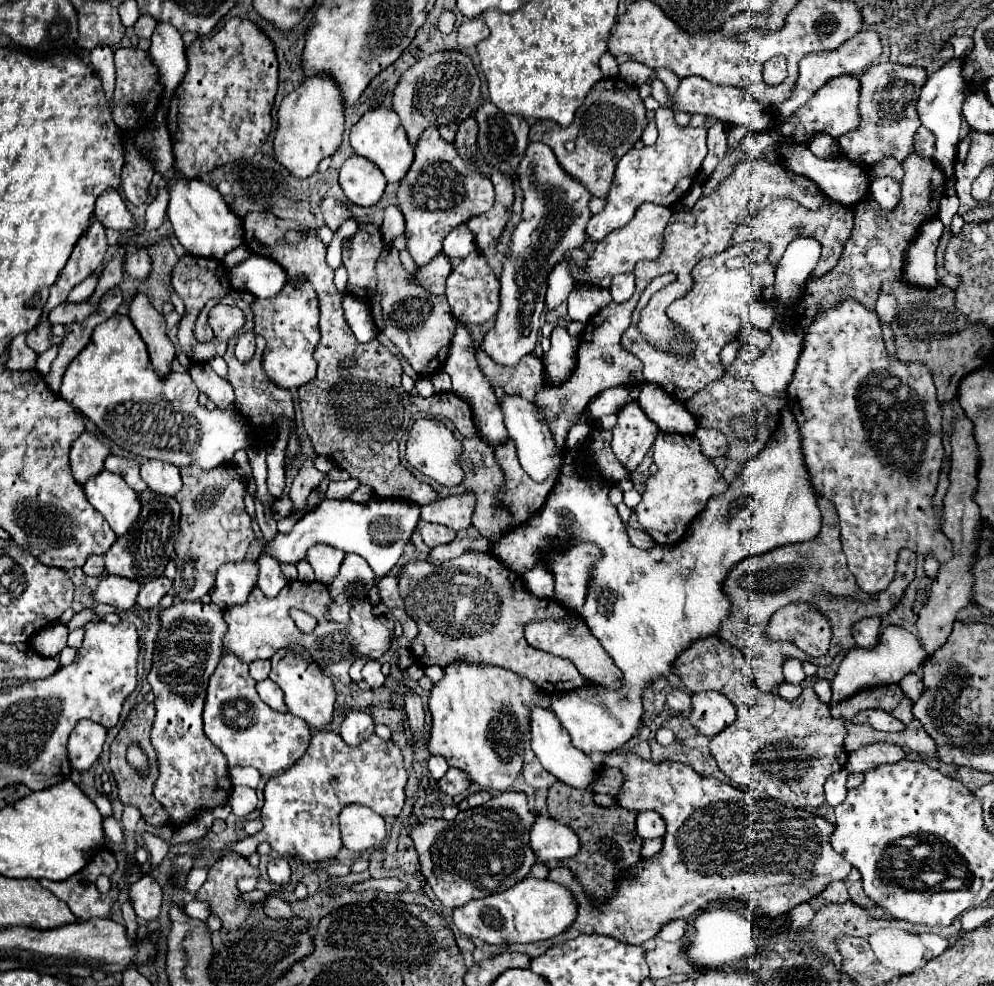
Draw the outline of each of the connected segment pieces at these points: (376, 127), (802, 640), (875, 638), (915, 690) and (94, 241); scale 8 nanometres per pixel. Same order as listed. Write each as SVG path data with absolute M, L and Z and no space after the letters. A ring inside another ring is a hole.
M376 109L376 111L364 113L362 119L350 131L350 145L356 155L372 161L384 173L386 181L394 185L402 181L402 175L406 175L406 171L410 169L410 163L414 161L414 153L412 153L414 149L408 143L406 131L394 111Z
M790 603L772 615L766 635L792 641L812 657L820 657L830 645L830 621L812 603Z
M868 617L862 621L856 621L852 627L852 635L858 647L874 649L880 641L880 617Z
M910 673L902 683L900 683L902 691L912 699L916 701L920 695L922 695L922 677L918 673Z
M92 221L82 239L78 239L78 243L74 245L74 251L66 267L60 271L56 283L50 287L50 297L44 305L44 315L46 311L50 313L56 305L64 303L70 291L102 265L106 251L108 251L106 227L102 225L102 221Z

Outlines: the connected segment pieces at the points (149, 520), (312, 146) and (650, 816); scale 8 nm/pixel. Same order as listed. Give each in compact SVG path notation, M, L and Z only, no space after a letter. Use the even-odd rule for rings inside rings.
M142 491L140 501L142 501L142 513L138 523L132 527L130 533L118 537L116 543L106 551L106 571L110 575L120 575L136 579L138 583L148 583L164 573L164 567L174 553L174 543L178 539L178 527L180 527L180 505L172 497L156 499L152 491Z
M318 73L306 77L300 87L296 87L290 95L284 97L278 109L278 129L274 139L276 159L296 177L310 177L318 163L336 153L342 143L344 131L344 107L346 101L342 97L340 87L328 73Z
M642 811L636 817L636 831L642 839L662 837L664 835L664 819L656 811Z

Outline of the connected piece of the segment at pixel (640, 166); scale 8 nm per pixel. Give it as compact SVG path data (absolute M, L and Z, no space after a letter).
M660 107L656 111L656 127L658 141L652 147L630 149L620 159L606 207L588 221L586 233L594 241L600 241L606 233L630 223L642 203L656 203L666 207L676 205L694 183L706 157L706 127L680 127L668 107Z

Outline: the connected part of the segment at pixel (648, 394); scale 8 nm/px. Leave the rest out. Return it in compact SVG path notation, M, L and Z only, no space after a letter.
M646 383L642 385L638 403L646 415L660 427L664 433L682 433L682 435L692 435L698 427L696 419L686 411L684 403L674 399L672 395L666 395L662 387L656 383Z

